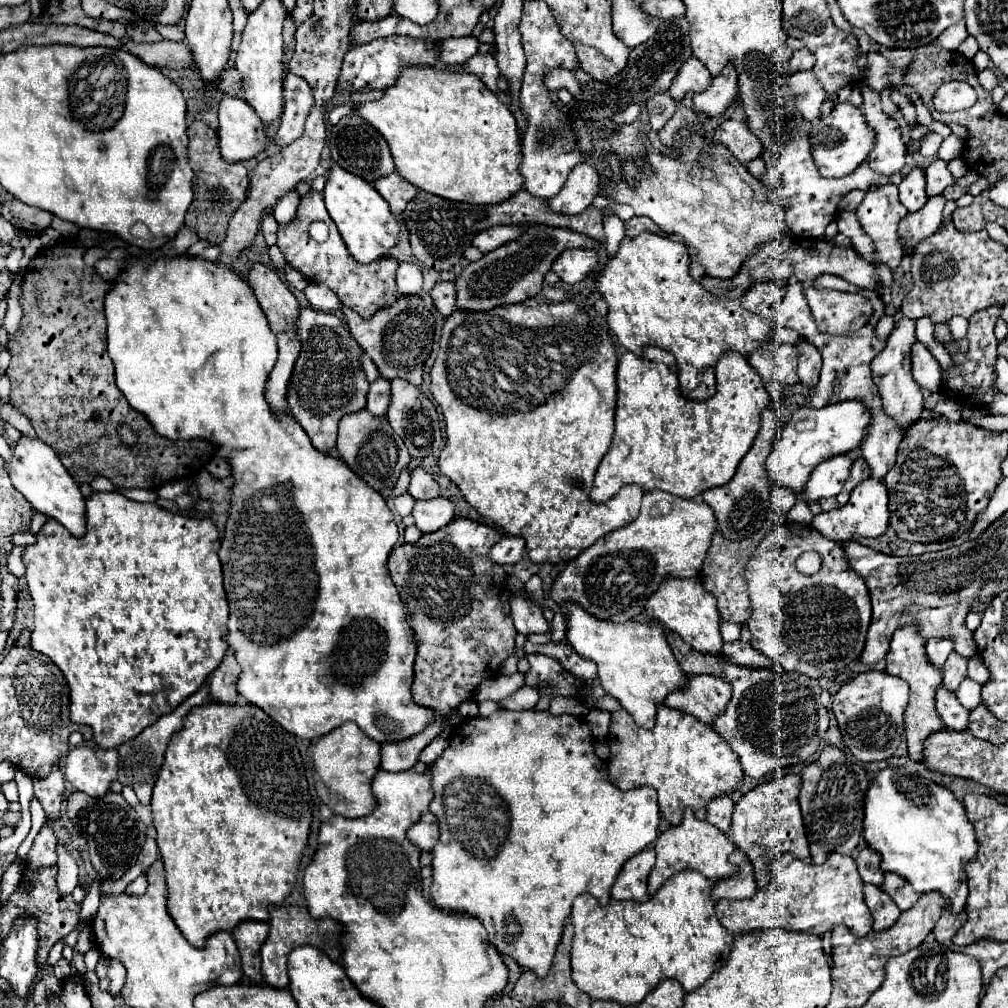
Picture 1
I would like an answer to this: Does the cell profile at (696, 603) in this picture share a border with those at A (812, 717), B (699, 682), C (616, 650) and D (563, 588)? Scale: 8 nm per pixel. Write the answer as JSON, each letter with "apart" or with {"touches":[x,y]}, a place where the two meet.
{"A":{"touches":[692,646]},"B":"apart","C":{"touches":[659,622]},"D":{"touches":[663,581]}}

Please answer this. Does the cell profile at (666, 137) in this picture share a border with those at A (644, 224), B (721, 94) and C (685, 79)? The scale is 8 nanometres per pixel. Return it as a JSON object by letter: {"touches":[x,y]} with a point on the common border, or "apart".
{"A":"apart","B":{"touches":[694,108]},"C":{"touches":[684,97]}}

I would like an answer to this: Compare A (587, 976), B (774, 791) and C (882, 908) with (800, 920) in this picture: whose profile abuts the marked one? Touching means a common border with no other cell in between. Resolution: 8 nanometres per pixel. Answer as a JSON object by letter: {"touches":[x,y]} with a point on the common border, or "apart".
{"A":{"touches":[720,921]},"B":{"touches":[776,858]},"C":{"touches":[867,906]}}

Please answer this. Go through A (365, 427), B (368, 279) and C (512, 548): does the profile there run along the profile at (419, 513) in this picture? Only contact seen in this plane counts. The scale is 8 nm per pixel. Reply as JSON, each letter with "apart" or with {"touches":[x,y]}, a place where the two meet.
{"A":"apart","B":"apart","C":"apart"}

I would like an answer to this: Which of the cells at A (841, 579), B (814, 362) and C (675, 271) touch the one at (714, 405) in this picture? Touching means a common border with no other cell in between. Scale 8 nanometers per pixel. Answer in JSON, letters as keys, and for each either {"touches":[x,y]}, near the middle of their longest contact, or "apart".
{"A":"apart","B":"apart","C":{"touches":[677,369]}}

